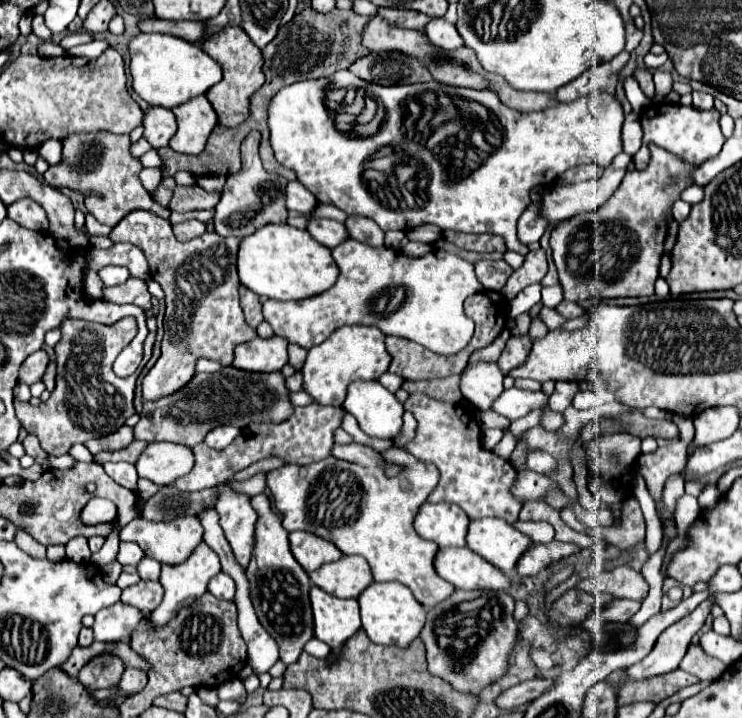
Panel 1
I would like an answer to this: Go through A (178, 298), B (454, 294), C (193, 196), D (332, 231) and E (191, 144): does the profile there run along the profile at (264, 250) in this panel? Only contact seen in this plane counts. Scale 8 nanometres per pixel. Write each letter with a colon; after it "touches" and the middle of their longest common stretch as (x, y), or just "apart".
A: touches (236, 264)
B: touches (314, 294)
C: apart
D: touches (316, 240)
E: apart

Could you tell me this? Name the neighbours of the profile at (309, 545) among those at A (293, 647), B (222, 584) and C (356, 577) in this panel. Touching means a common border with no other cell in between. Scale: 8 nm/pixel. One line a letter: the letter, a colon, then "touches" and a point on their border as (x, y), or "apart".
A: touches (294, 556)
B: apart
C: touches (325, 563)

